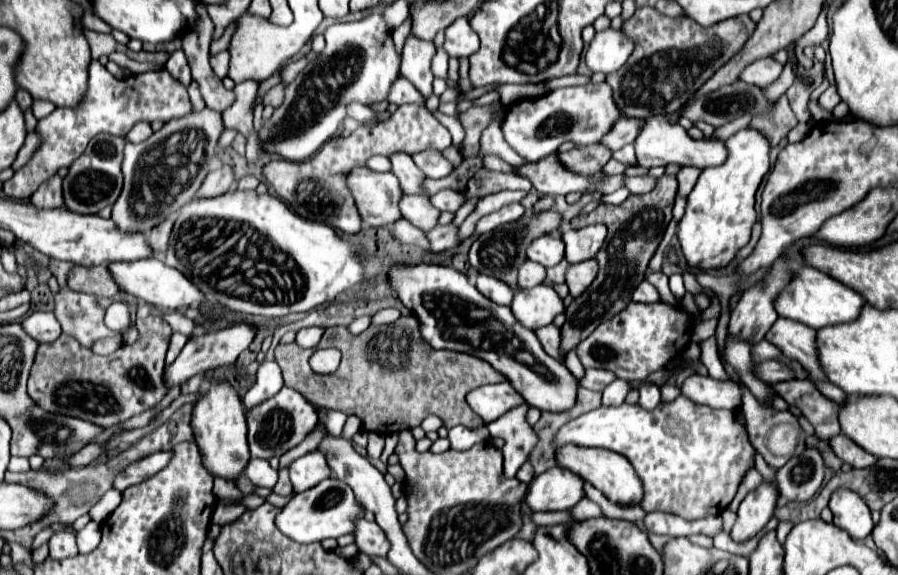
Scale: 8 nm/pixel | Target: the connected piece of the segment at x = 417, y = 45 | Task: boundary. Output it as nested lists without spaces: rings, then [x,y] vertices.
[[[414,36],[406,38],[404,52],[402,52],[400,74],[414,84],[414,88],[424,96],[424,100],[428,100],[432,94],[434,76],[430,72],[430,62],[434,52],[436,48],[432,42],[416,40]]]

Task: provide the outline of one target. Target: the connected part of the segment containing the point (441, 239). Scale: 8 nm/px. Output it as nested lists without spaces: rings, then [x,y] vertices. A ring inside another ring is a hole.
[[[450,224],[450,226],[438,226],[432,232],[426,232],[430,244],[432,244],[432,252],[442,252],[442,250],[450,250],[456,248],[460,244],[458,238],[458,226]]]

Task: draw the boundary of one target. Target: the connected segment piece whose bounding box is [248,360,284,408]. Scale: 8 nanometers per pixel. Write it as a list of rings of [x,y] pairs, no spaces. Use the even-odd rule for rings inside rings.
[[[264,360],[258,368],[256,374],[256,384],[248,390],[248,408],[264,402],[266,398],[278,394],[282,390],[284,382],[282,382],[282,372],[280,366],[276,362],[268,362]]]

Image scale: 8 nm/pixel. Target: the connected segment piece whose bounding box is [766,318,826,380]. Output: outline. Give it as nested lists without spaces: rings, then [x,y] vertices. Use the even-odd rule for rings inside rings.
[[[778,318],[768,330],[766,340],[778,346],[784,356],[798,360],[812,378],[826,380],[816,356],[816,330],[788,318]]]

